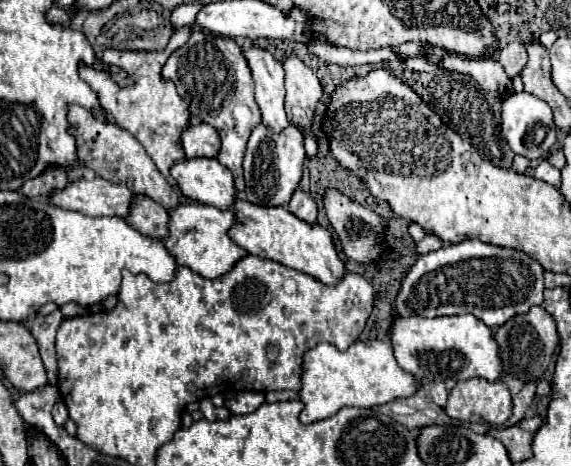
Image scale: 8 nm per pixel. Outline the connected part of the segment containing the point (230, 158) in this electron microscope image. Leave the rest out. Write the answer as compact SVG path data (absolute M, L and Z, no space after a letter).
M193 30L189 42L177 48L163 66L163 78L175 82L177 92L189 102L191 114L201 122L211 124L221 134L221 152L217 160L233 172L237 192L243 192L243 154L251 130L261 122L261 112L253 100L251 70L241 54L241 48L233 38L211 34L205 30Z

